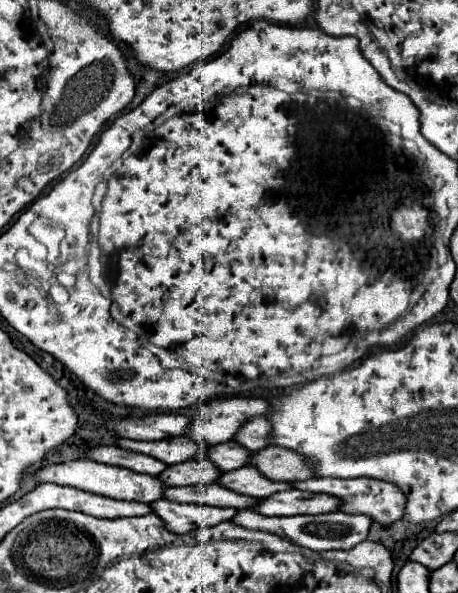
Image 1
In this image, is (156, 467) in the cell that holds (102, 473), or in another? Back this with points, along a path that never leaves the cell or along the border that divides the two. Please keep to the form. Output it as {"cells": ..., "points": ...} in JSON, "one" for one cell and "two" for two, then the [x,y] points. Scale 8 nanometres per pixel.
{"cells":"two","points":[[85,457],[94,460],[94,462],[111,464],[112,466],[127,468],[140,474],[151,474],[158,477]]}

